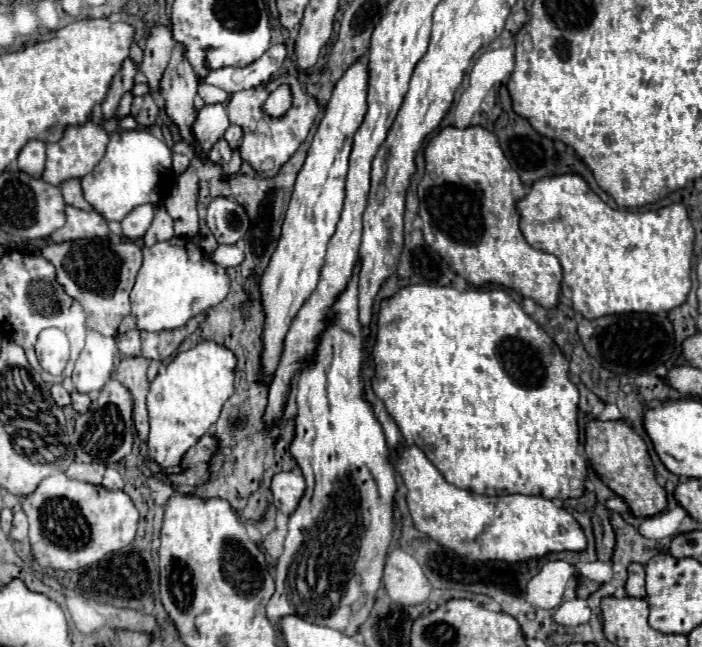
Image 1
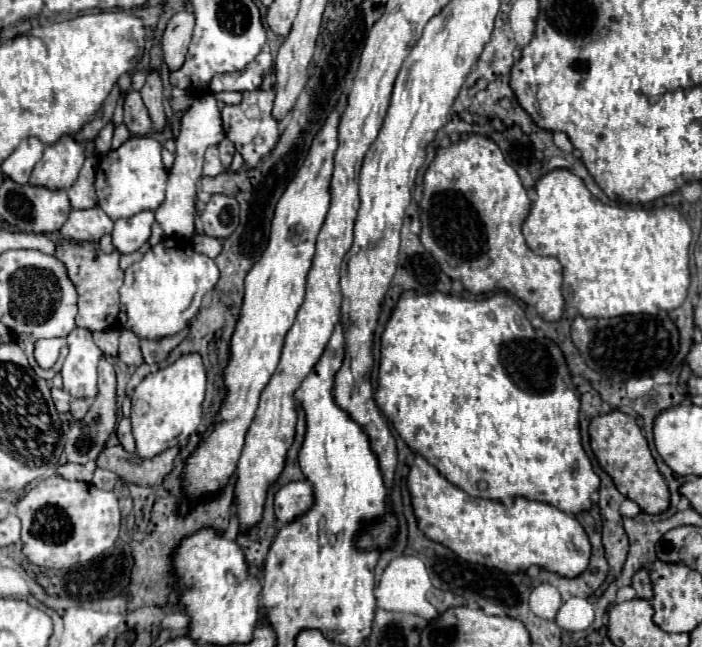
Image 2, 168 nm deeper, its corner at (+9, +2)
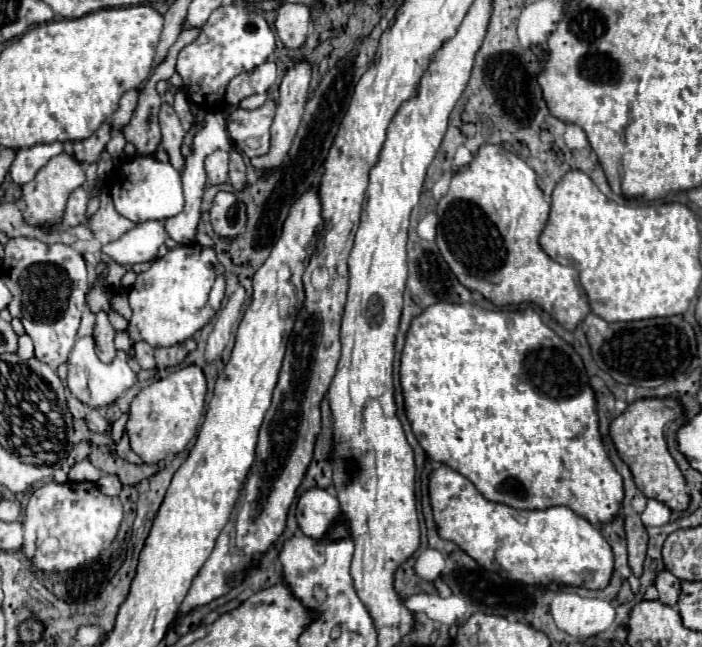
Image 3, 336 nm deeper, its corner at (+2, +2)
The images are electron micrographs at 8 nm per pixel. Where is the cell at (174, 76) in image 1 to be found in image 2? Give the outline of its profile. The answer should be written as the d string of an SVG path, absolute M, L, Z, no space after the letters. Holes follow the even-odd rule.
M189 9L175 13L167 23L167 29L163 33L163 57L171 71L183 65L187 47L193 37L193 27L195 27L195 13Z

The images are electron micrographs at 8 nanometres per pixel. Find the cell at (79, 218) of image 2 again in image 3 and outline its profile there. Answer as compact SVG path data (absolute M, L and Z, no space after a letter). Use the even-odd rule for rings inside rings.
M102 191L100 201L102 201L102 203L100 203L100 209L88 219L86 225L90 227L92 235L94 235L102 245L106 245L106 243L116 241L116 239L118 239L122 233L126 233L128 229L132 229L134 223L116 213L116 209L114 209L114 205L112 205L112 199L110 199L110 195L108 195L106 191Z

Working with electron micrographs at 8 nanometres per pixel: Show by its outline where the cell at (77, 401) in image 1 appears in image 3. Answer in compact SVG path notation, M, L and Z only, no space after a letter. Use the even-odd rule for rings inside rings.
M90 409L90 413L86 413L84 421L88 423L90 431L94 431L94 433L104 433L108 427L108 421L98 413L98 409Z

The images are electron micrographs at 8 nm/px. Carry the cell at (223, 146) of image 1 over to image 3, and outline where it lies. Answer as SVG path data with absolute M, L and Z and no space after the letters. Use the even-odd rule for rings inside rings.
M214 151L206 157L206 173L210 185L222 185L228 183L228 153L226 151Z

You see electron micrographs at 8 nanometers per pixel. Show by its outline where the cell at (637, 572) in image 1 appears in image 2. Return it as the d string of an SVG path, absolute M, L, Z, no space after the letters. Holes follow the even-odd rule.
M641 569L639 573L635 573L633 583L631 583L637 591L637 597L641 599L653 599L653 587L651 587L651 579L649 579L649 571Z

